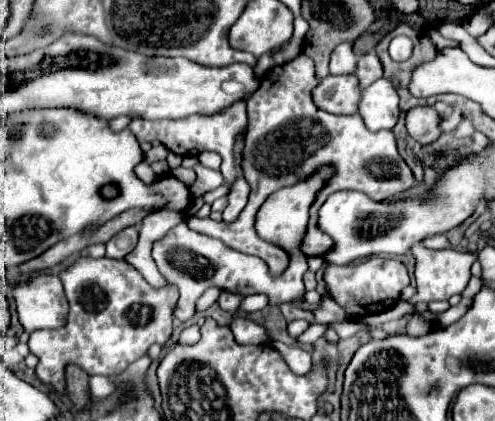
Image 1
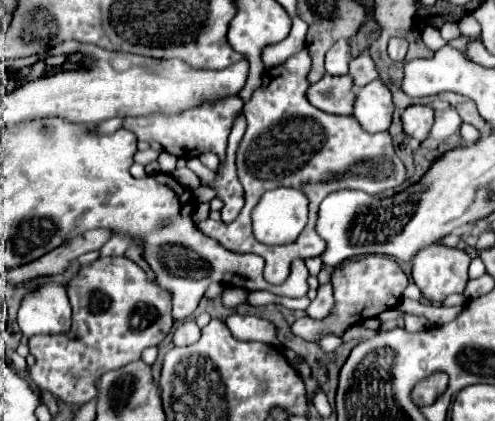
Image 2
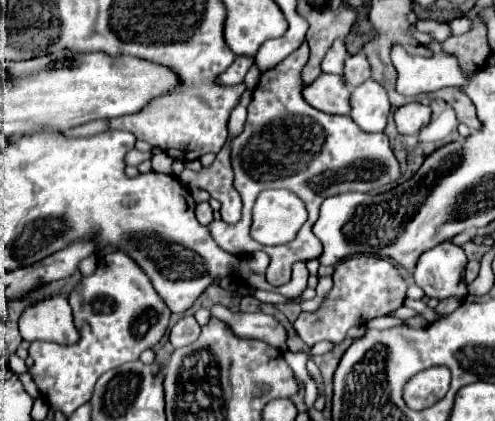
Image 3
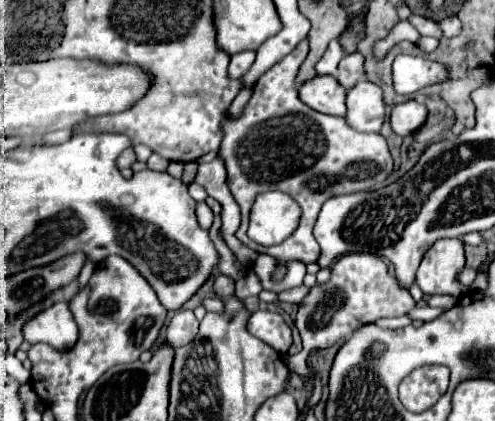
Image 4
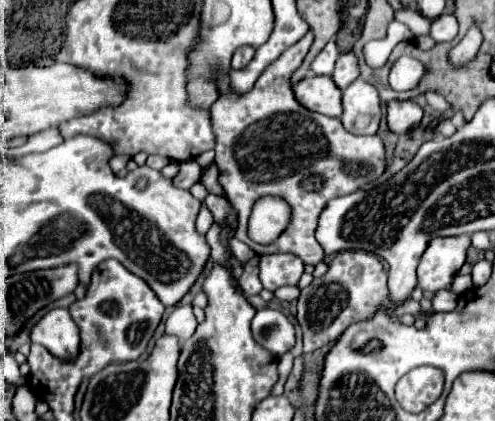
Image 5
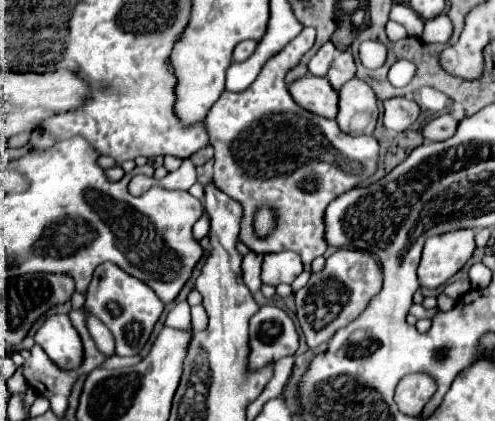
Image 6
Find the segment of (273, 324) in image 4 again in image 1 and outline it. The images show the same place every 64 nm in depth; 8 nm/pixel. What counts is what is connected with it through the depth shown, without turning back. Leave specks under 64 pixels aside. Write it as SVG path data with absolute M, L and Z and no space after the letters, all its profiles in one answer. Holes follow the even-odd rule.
M234 318L230 328L238 344L268 344L270 342L266 330L248 318Z

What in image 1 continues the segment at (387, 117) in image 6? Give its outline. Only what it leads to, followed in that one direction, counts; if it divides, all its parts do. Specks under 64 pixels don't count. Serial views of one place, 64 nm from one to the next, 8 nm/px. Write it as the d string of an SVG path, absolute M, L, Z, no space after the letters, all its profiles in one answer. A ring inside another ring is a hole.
M418 106L408 110L406 128L408 134L420 144L432 144L440 136L440 114L432 106Z

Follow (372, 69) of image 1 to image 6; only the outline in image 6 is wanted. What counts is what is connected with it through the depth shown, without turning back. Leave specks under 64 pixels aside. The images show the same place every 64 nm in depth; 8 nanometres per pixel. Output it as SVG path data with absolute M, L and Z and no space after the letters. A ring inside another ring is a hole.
M344 50L336 56L336 60L332 62L330 70L328 70L328 80L330 84L340 90L348 80L352 80L356 76L356 64L354 64L354 56L352 50Z

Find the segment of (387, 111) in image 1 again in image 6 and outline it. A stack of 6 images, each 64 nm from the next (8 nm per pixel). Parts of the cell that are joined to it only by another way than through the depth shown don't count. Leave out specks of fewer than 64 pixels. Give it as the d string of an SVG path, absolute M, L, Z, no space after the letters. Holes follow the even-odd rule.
M352 78L340 88L338 126L346 134L372 134L378 120L378 106L374 90L360 78Z

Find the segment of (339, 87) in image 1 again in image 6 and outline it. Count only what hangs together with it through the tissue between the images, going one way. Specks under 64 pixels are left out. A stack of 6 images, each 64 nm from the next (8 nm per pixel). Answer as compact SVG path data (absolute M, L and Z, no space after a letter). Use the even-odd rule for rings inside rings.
M304 76L290 84L290 94L298 106L312 114L324 118L336 118L338 114L338 92L326 78Z

